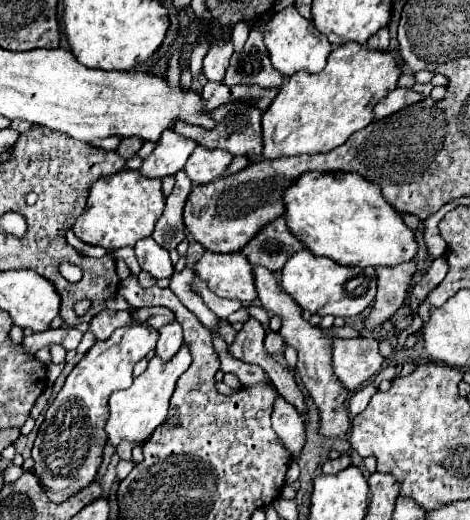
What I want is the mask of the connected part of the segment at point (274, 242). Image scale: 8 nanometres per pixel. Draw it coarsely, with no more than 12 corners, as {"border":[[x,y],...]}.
{"border":[[283,217],[257,233],[243,255],[281,271],[305,247]]}

